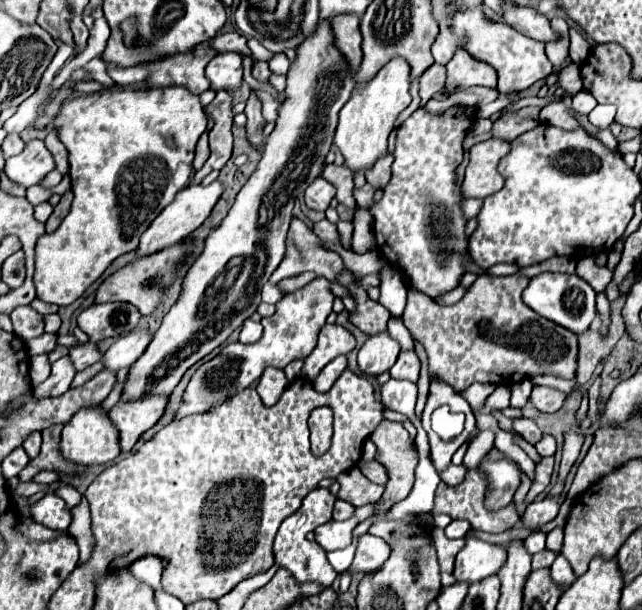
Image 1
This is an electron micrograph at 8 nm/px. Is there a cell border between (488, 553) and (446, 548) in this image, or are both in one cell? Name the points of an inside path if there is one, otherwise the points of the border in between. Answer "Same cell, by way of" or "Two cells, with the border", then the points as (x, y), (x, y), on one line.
Two cells, with the border (455, 583), (453, 565), (455, 565), (458, 552), (465, 546), (465, 538)

